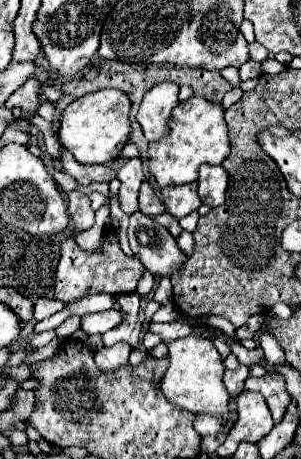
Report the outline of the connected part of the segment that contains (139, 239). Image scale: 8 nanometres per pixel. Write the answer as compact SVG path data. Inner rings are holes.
M135 211L129 221L129 241L145 269L159 277L171 277L183 267L187 255L179 249L177 239L153 217Z

